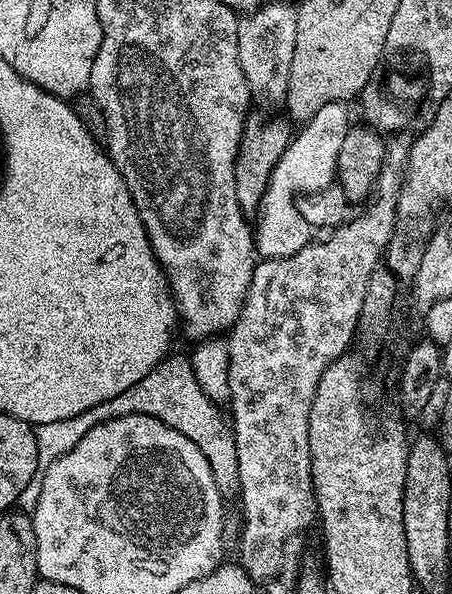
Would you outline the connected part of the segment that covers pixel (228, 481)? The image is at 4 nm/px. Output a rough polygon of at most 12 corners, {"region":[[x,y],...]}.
{"region":[[168,353],[121,396],[35,427],[40,467],[89,428],[148,414],[189,436],[224,499],[239,494],[232,423]]}

